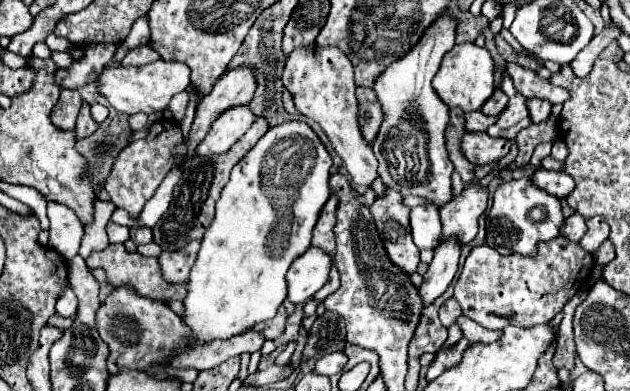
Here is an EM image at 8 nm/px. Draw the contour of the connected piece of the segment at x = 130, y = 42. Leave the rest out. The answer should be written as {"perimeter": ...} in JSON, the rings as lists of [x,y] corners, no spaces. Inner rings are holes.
{"perimeter":[[[143,16],[133,24],[127,38],[120,44],[118,50],[115,52],[113,60],[122,60],[129,50],[141,45],[146,45],[149,40],[150,29],[148,25],[148,17]]]}

